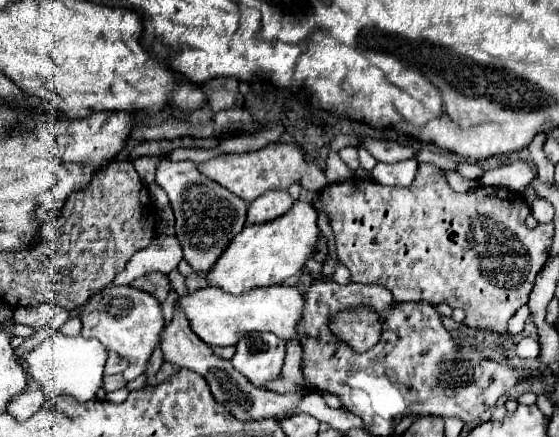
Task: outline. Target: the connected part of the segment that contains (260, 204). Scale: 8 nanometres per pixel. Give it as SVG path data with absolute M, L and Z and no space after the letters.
M270 191L258 199L254 199L248 205L248 217L246 223L254 225L254 223L266 223L272 219L278 219L280 215L288 213L292 207L292 197L288 195L288 191Z

